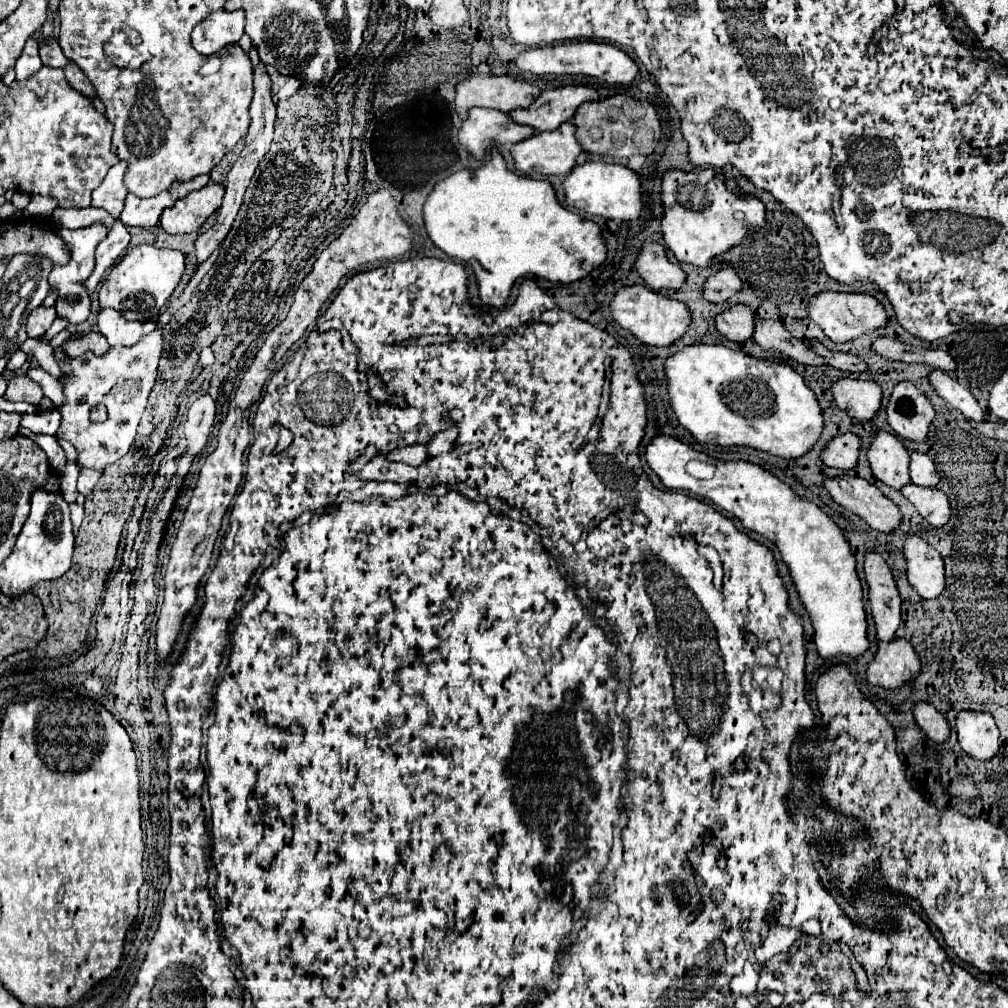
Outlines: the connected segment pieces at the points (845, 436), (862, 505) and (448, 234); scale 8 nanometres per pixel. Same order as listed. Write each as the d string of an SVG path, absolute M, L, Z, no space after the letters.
M840 433L828 441L820 453L820 459L828 467L852 469L858 459L858 447L860 439L854 433Z
M838 475L828 477L824 481L824 487L838 505L856 513L872 529L888 533L898 527L902 517L898 507L888 497L884 497L876 485L868 483L866 479Z
M492 149L488 163L476 169L460 169L450 177L438 181L424 203L424 225L432 243L448 257L468 263L474 269L478 295L482 303L502 307L510 295L512 283L526 275L544 277L554 283L572 283L586 277L592 269L602 265L606 259L606 243L600 227L582 219L578 213L564 209L550 185L550 181L518 177L508 171L502 155Z

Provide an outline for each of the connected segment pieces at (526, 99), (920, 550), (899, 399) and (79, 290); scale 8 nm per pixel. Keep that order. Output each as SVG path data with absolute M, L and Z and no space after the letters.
M506 75L470 77L456 85L456 111L460 119L466 117L470 107L492 107L506 113L516 107L532 105L538 95L538 87Z
M908 533L902 555L906 561L908 583L924 597L938 597L944 589L944 561L942 555L930 547L920 535Z
M900 381L886 405L888 425L896 435L910 441L924 441L934 419L934 407L926 395L912 383Z
M96 223L96 225L90 225L90 227L84 227L84 229L60 229L58 235L64 239L66 245L70 245L72 249L72 259L68 265L64 267L54 267L50 277L48 277L48 283L50 283L50 291L54 291L58 295L56 303L54 303L54 309L56 309L56 315L60 319L66 319L70 325L82 325L86 323L88 315L90 315L90 295L88 295L88 289L86 289L86 279L92 275L94 267L96 267L96 257L94 257L94 251L98 247L98 243L106 237L108 229L102 225L102 223Z

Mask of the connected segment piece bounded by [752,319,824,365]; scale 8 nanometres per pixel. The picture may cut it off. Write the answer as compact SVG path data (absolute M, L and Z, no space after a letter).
M758 319L754 325L754 335L752 339L764 347L764 349L776 349L782 351L788 359L794 359L798 363L806 365L822 365L824 359L816 355L808 345L800 345L796 337L786 331L786 327L780 321L770 321L770 319Z

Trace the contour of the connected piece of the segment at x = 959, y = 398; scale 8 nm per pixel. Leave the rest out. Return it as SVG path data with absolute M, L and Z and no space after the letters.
M932 371L928 373L928 381L934 387L934 391L954 409L958 409L962 415L970 417L974 411L974 421L984 421L984 411L980 409L976 397L970 393L970 389L962 387L954 377L950 377L946 371Z

